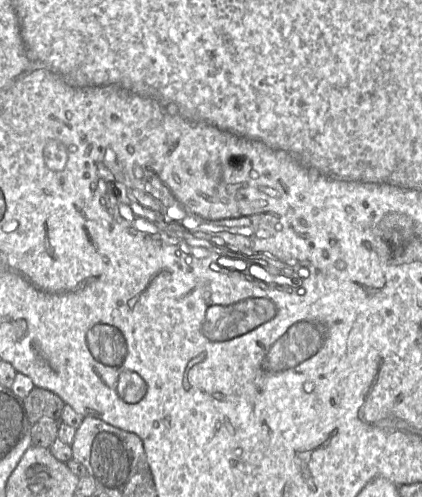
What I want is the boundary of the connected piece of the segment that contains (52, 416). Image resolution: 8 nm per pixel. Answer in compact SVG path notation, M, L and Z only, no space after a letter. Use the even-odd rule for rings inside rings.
M34 386L23 401L31 425L41 419L61 421L65 403L57 394L50 390Z

